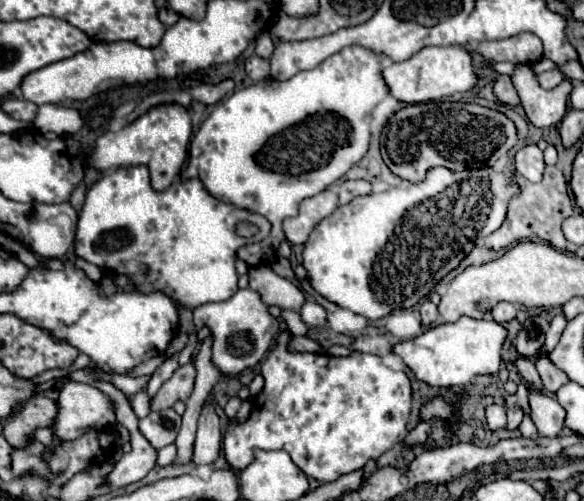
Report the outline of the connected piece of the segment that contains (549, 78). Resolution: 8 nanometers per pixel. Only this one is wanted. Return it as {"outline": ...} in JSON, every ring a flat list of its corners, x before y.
{"outline":[[559,68,547,70,547,72,543,72,543,74,537,76,537,82,539,82,543,88,555,88,555,86,559,86,563,80,565,80,565,76,563,76,563,72,561,72]]}

